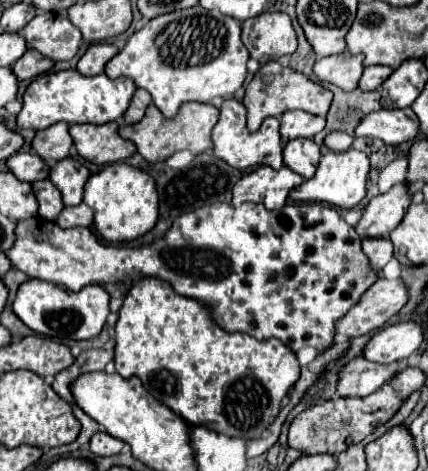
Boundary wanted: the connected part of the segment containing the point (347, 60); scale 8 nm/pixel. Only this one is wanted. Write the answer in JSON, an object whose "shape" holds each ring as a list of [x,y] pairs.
{"shape":[[[350,52],[320,58],[314,64],[314,74],[318,80],[336,84],[342,90],[354,90],[358,86],[362,70],[362,56],[354,56]]]}

